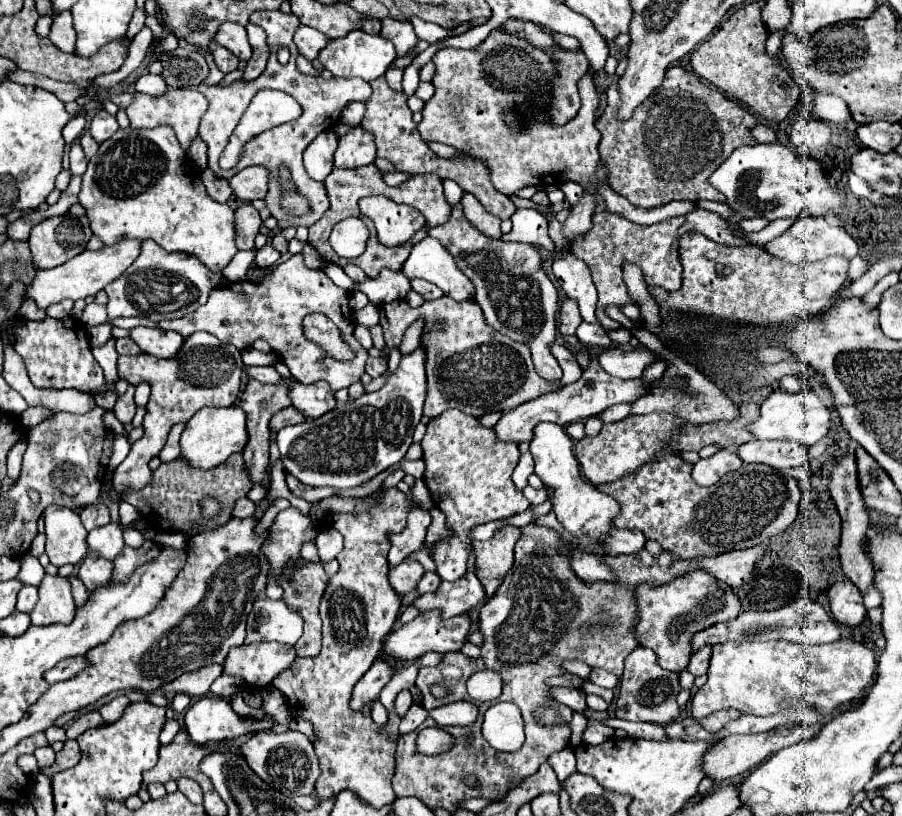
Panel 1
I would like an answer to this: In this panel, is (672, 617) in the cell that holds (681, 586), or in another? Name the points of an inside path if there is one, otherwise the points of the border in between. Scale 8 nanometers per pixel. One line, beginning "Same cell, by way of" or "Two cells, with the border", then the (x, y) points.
Same cell, by way of (676, 601)

